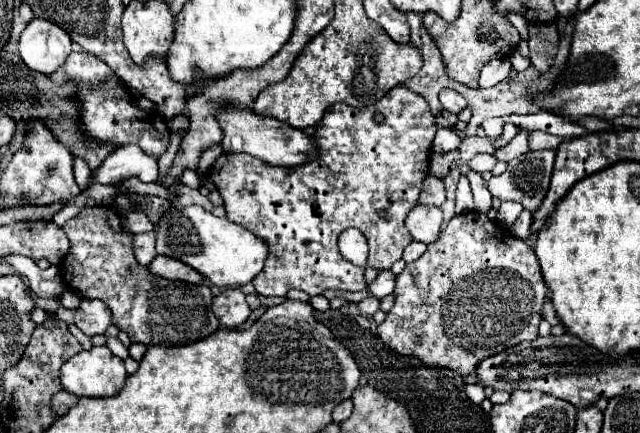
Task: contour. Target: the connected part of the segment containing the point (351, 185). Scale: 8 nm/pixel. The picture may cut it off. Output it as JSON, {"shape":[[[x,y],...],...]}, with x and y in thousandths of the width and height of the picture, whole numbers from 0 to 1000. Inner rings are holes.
{"shape":[[[619,199],[581,245],[516,245],[500,291],[491,305],[497,328],[497,365],[459,386],[425,383],[391,356],[347,356],[328,388],[328,411],[338,439],[350,457],[356,508],[381,522],[419,564],[419,596],[409,628],[394,647],[400,679],[406,684],[447,684],[450,670],[475,670],[481,684],[500,684],[506,670],[556,674],[569,670],[569,619],[544,605],[528,577],[528,545],[541,527],[559,527],[575,554],[575,614],[606,624],[628,596],[631,573],[644,559],[641,536],[631,522],[634,494],[653,471],[656,434],[669,406],[672,337],[681,309],[678,268],[669,240],[634,199]],[[584,263],[600,263],[600,282],[588,286]],[[591,485],[606,490],[600,503]]]}

